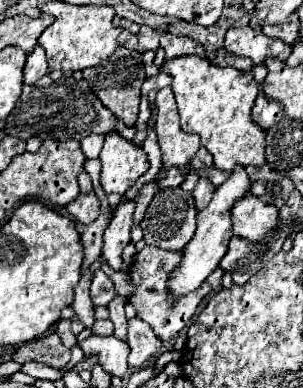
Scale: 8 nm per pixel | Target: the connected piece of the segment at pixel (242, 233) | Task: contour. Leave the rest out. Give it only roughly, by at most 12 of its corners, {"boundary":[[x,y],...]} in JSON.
{"boundary":[[247,193],[231,209],[233,235],[265,241],[279,211]]}

